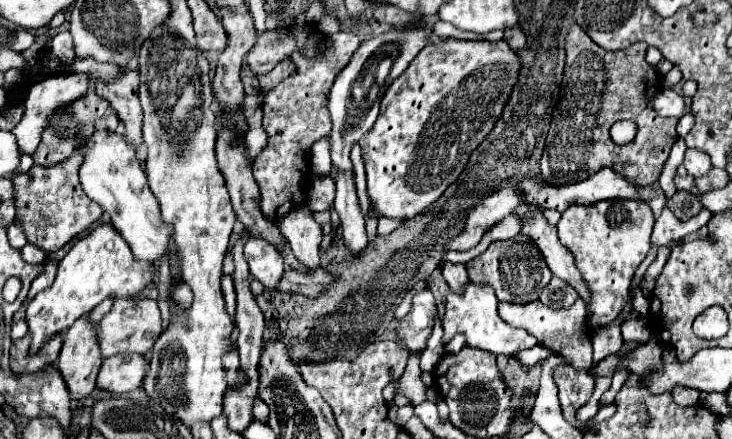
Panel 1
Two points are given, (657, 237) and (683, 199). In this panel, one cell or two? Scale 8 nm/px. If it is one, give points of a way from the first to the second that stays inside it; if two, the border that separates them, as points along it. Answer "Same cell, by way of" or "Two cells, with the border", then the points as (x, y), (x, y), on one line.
Two cells, with the border (667, 206), (676, 218), (683, 221), (691, 220), (703, 211), (703, 208)

